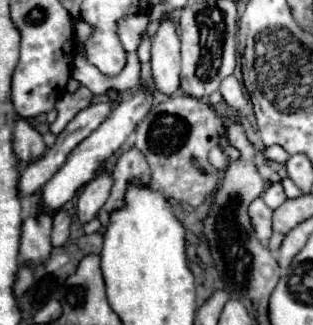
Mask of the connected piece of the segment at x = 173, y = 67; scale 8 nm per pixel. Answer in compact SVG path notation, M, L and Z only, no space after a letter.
M163 17L157 35L153 37L151 69L155 79L155 89L163 95L175 95L179 89L179 35L177 23Z

